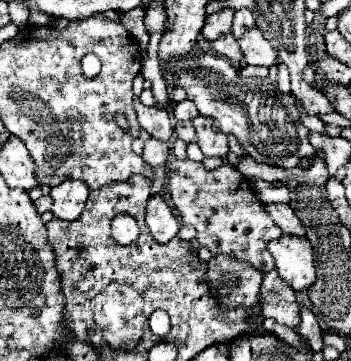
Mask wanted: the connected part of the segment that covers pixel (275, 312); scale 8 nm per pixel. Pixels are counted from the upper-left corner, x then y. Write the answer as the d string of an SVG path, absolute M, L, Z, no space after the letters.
M276 270L263 276L259 302L263 316L271 316L289 328L295 328L299 324L299 304L295 292L279 278Z

